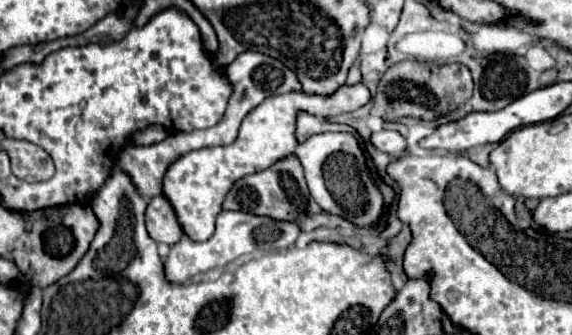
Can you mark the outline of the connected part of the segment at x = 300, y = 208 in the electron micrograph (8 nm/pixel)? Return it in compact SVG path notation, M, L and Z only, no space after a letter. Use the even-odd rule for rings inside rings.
M286 157L286 159L278 161L276 165L260 171L260 173L252 173L252 175L238 179L232 185L232 189L228 191L222 209L246 211L246 213L254 213L254 215L268 215L276 221L294 221L300 225L302 231L312 231L320 225L326 225L326 227L342 225L342 227L354 229L354 225L350 221L346 221L344 217L326 213L318 207L318 203L308 193L304 173L302 173L302 165L296 157Z

